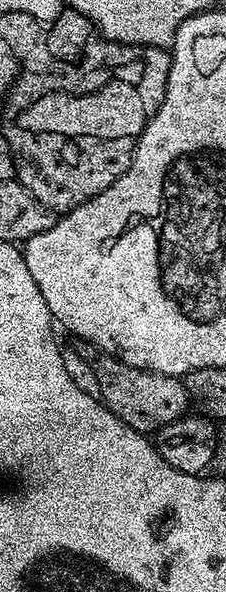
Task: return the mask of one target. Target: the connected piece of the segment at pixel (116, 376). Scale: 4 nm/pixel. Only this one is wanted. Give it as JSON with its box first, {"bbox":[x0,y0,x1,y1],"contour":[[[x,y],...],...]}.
{"bbox":[77,342,192,436],"contour":[[[82,342],[77,352],[96,374],[102,405],[108,407],[117,418],[121,418],[124,425],[150,436],[165,426],[171,426],[176,420],[187,417],[192,403],[181,377],[155,374],[153,370],[141,370],[135,366],[127,367],[121,358],[102,353],[91,342]]]}

